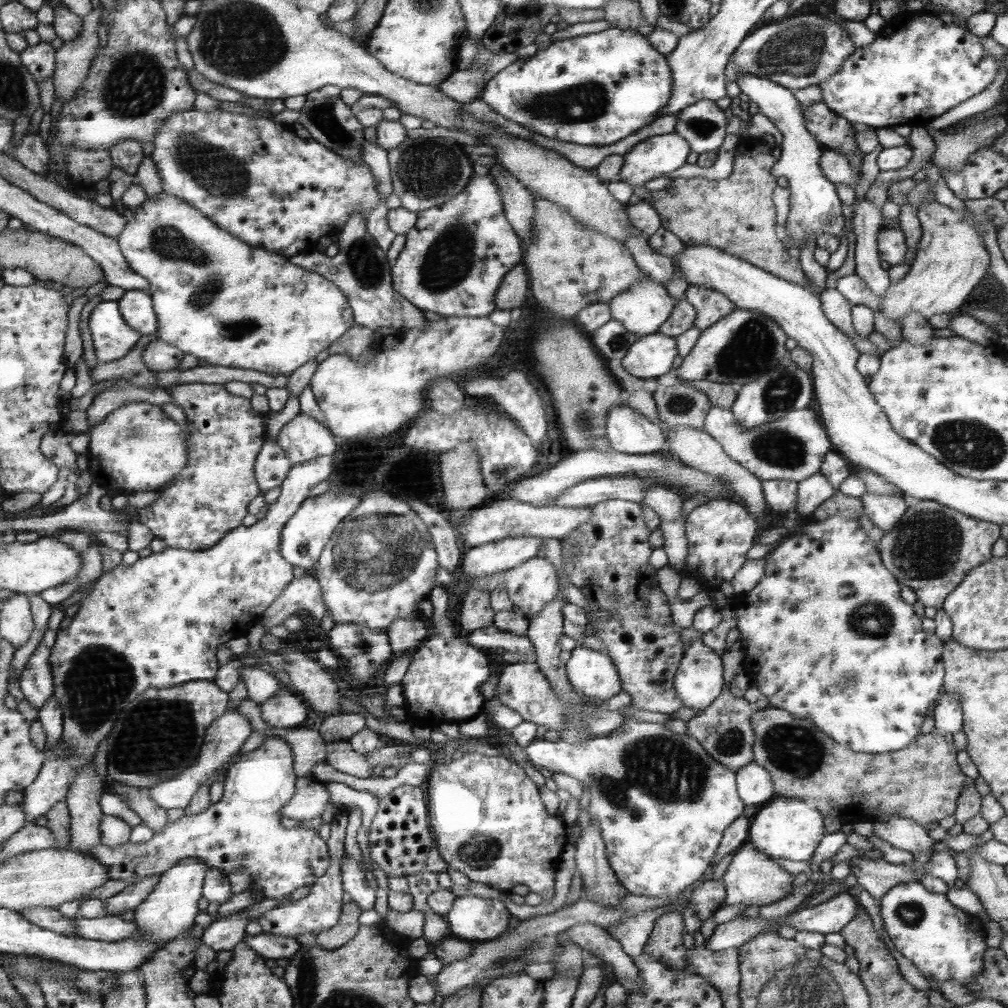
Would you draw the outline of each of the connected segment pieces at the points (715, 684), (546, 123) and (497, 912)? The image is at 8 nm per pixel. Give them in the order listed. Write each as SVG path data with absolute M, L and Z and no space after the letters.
M701 639L684 651L675 674L675 691L682 706L700 713L723 688L721 656L711 654Z
M609 27L607 30L602 30L601 32L582 34L581 36L566 38L565 40L551 40L545 49L537 49L533 56L527 57L526 59L517 58L515 62L508 64L503 70L499 70L495 76L491 76L487 82L484 82L484 87L478 99L485 106L493 109L493 112L505 118L505 120L510 120L526 128L529 132L541 134L545 138L553 138L553 140L561 140L561 142L573 142L573 144L581 144L581 146L605 146L613 144L617 140L633 134L633 132L637 132L637 130L655 120L658 117L658 112L668 103L668 98L672 90L672 81L672 74L669 73L665 55L657 52L644 35L633 29Z
M457 896L444 914L450 936L466 942L489 941L501 935L510 913L499 900Z

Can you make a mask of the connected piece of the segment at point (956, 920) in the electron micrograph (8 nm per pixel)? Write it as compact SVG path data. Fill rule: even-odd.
M917 882L893 886L876 902L882 927L901 956L911 961L920 974L935 982L955 980L964 984L983 969L983 930L981 924L952 906L945 895L928 892Z

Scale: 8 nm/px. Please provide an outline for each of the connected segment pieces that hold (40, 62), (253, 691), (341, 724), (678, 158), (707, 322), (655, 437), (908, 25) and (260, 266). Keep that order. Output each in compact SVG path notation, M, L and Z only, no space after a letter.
M42 40L36 45L29 45L22 53L22 64L33 74L38 83L52 79L57 69L57 49L51 43Z
M244 667L238 672L238 678L243 682L246 690L246 698L259 704L270 699L276 690L281 688L279 680L258 667Z
M339 713L326 717L318 728L319 736L325 743L347 740L359 732L365 725L364 717L359 713Z
M674 131L640 140L622 156L618 180L631 187L642 186L651 178L683 166L689 149L687 141Z
M689 286L685 290L683 297L687 304L693 306L695 310L695 319L693 319L693 328L705 330L723 316L733 312L733 302L719 292L709 291L703 287Z
M625 402L609 411L606 430L608 448L613 452L655 454L667 443L665 433L657 425L631 411Z
M905 11L899 13L891 20L885 22L884 27L876 33L876 39L865 48L857 48L854 53L846 59L844 64L841 64L841 69L833 77L824 80L817 84L822 92L821 102L825 103L834 113L838 116L845 117L849 123L859 122L865 124L865 126L871 127L872 129L878 128L892 128L895 125L906 124L909 127L923 127L932 118L939 116L942 112L948 111L949 108L956 107L957 104L963 103L964 100L971 99L972 96L980 94L985 88L992 84L992 80L997 75L997 64L999 61L994 60L994 56L990 55L984 46L980 43L980 37L974 35L971 30L963 30L961 26L955 26L955 22L945 24L937 19L937 15L927 16L927 14L921 14L919 11Z
M160 192L157 196L143 201L141 206L133 213L134 217L128 221L124 233L121 234L118 241L123 254L128 260L129 269L138 276L145 278L147 284L149 284L149 289L146 292L149 293L149 296L152 296L153 312L157 317L157 339L165 342L165 344L175 346L183 354L191 354L197 357L198 360L205 360L210 365L256 370L268 375L289 376L302 364L314 360L319 352L326 350L331 342L335 342L341 334L344 334L354 325L352 308L348 304L348 298L331 281L325 280L317 273L300 268L280 253L269 252L268 249L245 244L236 236L233 238L228 232L225 232L225 229L219 228L204 213L193 208L184 200L172 194Z

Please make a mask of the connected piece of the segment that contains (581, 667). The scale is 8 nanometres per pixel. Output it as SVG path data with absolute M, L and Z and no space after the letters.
M577 645L564 667L568 683L583 696L606 701L621 691L619 673L608 653Z

